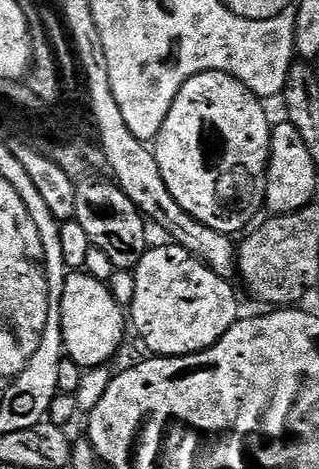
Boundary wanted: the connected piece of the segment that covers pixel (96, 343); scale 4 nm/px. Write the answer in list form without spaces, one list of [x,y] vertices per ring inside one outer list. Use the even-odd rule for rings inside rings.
[[[70,272],[63,283],[61,296],[61,330],[65,344],[65,356],[82,371],[108,366],[112,357],[125,341],[127,313],[111,295],[108,284],[95,279],[90,273]]]

